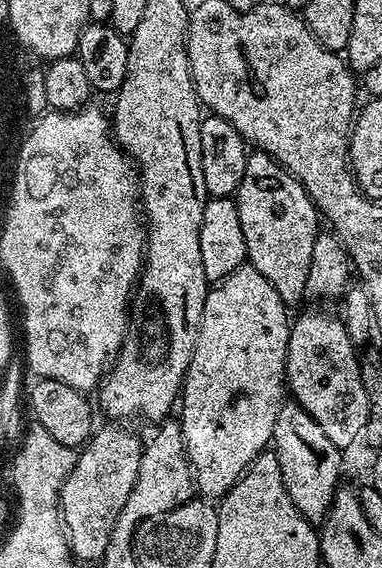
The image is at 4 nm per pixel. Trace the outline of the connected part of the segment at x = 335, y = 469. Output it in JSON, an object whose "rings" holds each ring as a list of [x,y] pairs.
{"rings":[[[293,401],[283,402],[280,413],[276,417],[276,429],[272,440],[272,450],[276,461],[280,461],[280,477],[284,477],[284,489],[288,489],[288,497],[292,497],[292,505],[300,509],[300,513],[312,524],[321,524],[334,500],[334,494],[340,489],[338,478],[342,475],[343,452],[304,413],[300,404]]]}

